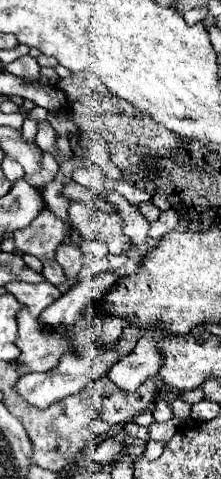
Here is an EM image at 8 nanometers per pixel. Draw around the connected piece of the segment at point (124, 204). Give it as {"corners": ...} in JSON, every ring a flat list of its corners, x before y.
{"corners":[[111,192,106,197,123,221,123,233,126,234,134,244,136,244,141,257,152,250,148,245,148,221,138,211,138,208,131,205,124,197,117,192]]}

